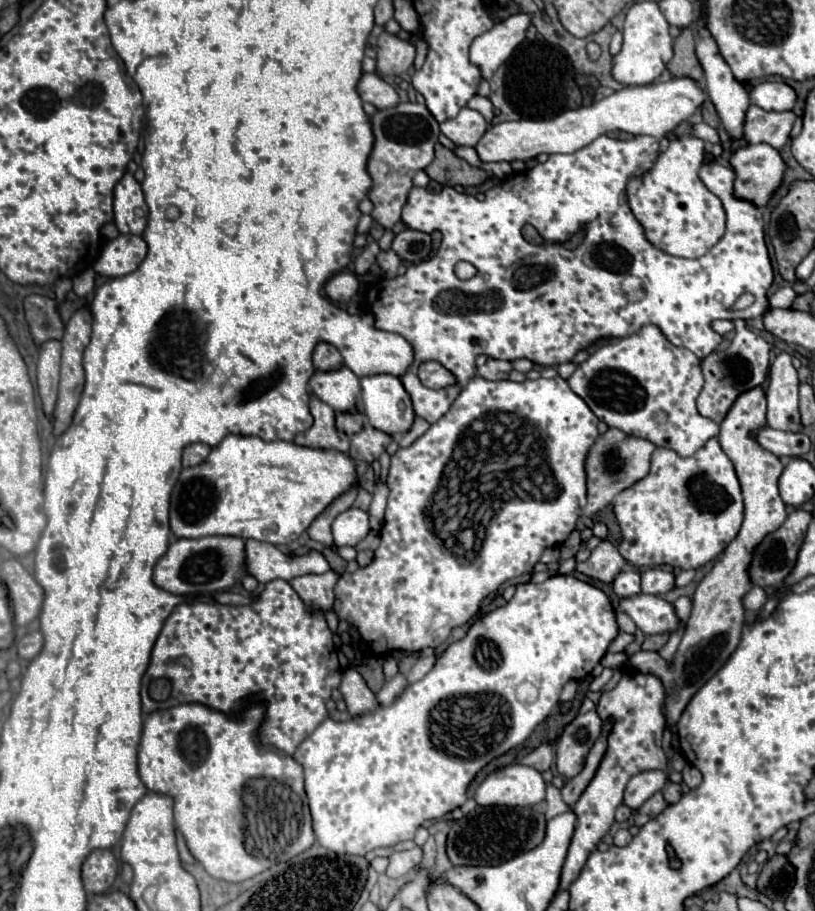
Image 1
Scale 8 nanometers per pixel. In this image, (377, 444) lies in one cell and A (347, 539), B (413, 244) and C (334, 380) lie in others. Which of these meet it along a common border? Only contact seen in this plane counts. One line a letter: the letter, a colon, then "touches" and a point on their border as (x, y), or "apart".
A: apart
B: apart
C: apart

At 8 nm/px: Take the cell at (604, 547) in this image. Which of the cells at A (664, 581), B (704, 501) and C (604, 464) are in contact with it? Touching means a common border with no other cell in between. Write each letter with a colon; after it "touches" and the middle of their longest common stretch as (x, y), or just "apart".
A: apart
B: touches (622, 555)
C: apart

